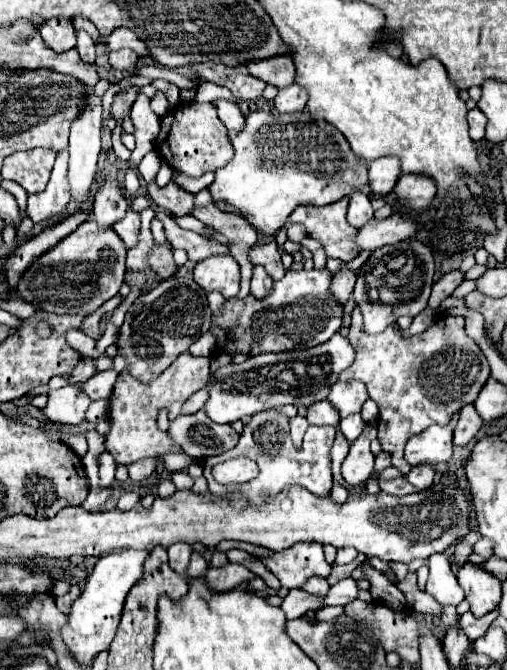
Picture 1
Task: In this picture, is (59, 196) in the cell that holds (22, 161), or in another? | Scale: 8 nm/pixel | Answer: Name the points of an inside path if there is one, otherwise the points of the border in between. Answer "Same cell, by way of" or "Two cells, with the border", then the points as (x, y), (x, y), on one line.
Two cells, with the border (29, 194), (40, 194), (42, 191), (44, 191), (46, 185), (48, 184), (48, 181), (50, 180), (54, 168), (57, 152)

